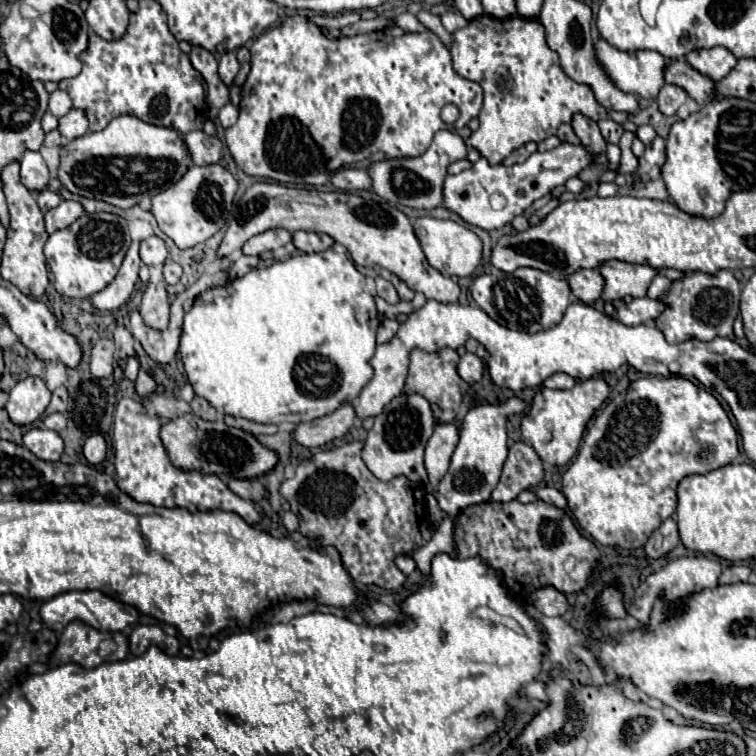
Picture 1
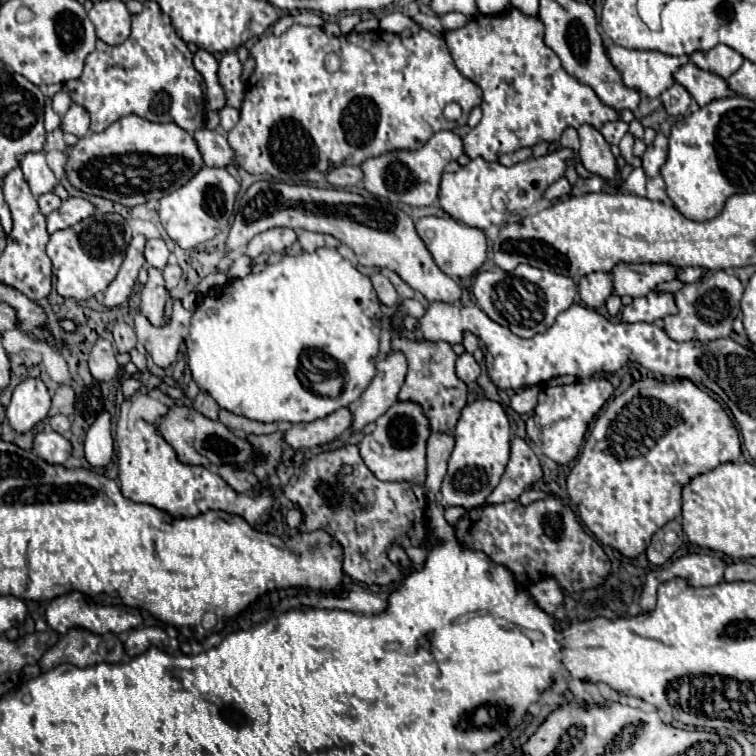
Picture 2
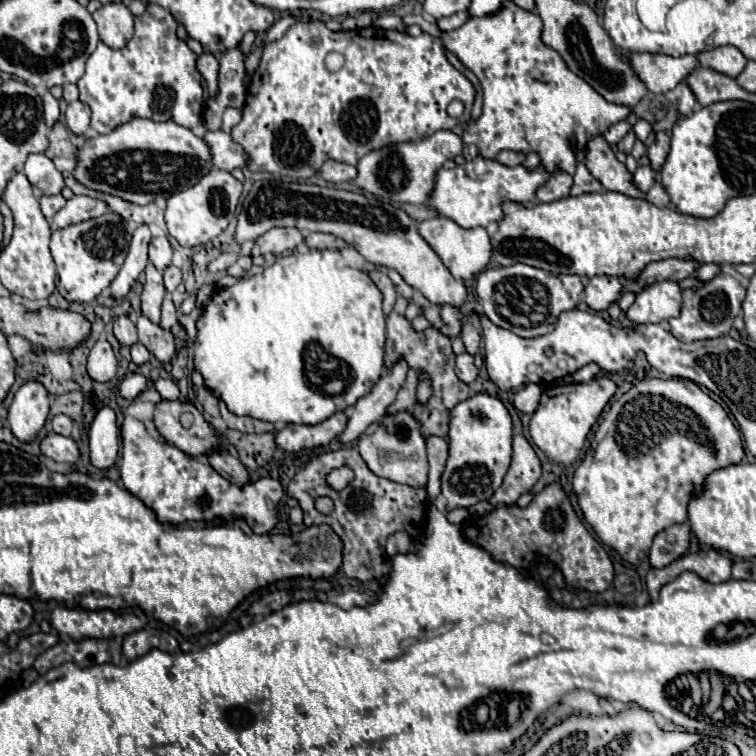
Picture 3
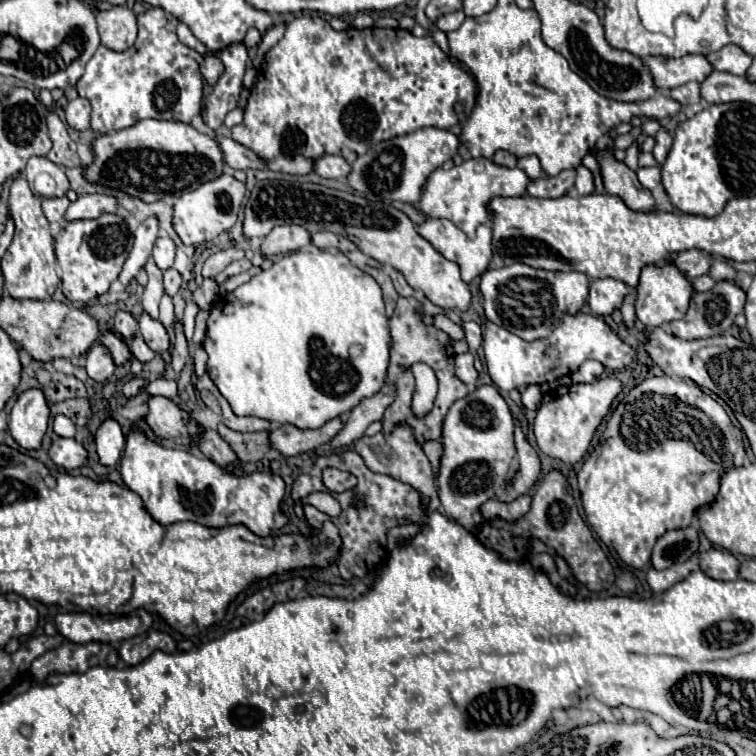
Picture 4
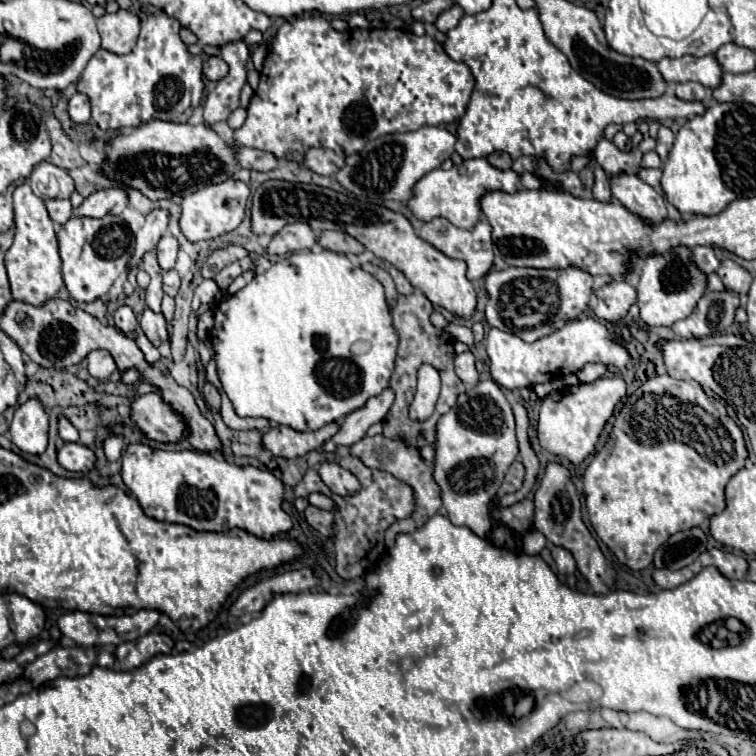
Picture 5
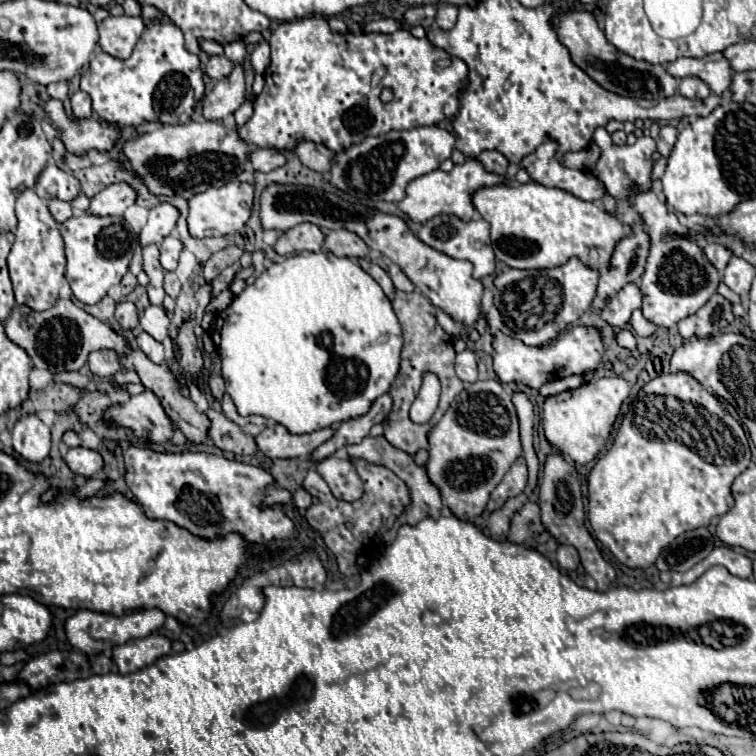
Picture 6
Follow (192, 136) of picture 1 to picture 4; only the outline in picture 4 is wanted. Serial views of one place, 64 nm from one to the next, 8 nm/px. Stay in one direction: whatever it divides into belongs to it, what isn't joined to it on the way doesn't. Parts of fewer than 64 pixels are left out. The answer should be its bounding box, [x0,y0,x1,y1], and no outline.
[216,138,268,170]

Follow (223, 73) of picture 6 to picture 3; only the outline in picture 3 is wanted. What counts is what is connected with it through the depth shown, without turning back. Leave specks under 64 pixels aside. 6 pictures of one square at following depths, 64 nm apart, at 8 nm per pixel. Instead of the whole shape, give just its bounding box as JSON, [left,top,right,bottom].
[196,52,220,96]

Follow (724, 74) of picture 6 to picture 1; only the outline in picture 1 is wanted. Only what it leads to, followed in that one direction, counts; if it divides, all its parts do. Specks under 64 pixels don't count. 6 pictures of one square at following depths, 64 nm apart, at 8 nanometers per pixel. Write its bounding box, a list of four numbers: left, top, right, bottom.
[594,40,672,100]

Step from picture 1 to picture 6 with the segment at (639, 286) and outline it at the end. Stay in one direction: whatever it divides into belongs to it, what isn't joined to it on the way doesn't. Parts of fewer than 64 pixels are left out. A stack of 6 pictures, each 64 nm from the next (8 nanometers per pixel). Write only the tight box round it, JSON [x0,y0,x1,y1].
[704,244,732,270]

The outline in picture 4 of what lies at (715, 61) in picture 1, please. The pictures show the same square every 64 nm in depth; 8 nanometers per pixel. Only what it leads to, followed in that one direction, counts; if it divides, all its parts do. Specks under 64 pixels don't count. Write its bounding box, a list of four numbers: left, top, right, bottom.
[706,44,752,76]

